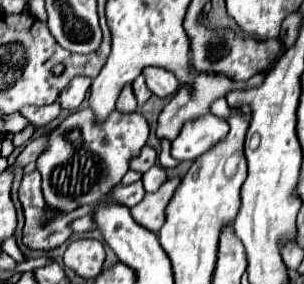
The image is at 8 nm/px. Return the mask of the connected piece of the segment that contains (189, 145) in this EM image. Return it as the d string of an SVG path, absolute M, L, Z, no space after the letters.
M206 113L196 121L188 121L188 125L184 125L180 135L172 141L172 157L178 161L196 159L222 141L228 131L228 121L212 113Z

